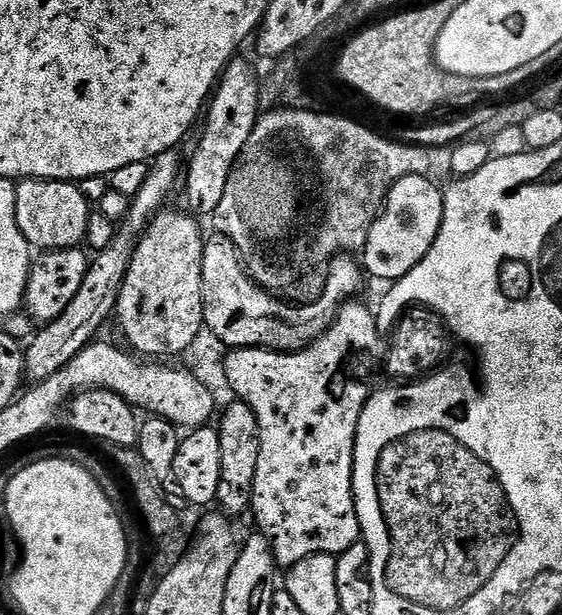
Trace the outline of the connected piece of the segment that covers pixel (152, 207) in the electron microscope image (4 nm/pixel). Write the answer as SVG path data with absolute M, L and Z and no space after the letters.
M178 152L163 153L161 156L154 158L153 164L150 166L150 173L145 179L144 186L137 191L135 197L131 198L131 206L125 215L123 221L118 222L115 230L115 238L113 243L109 243L109 247L98 250L94 254L93 260L88 264L87 274L85 275L85 283L81 283L81 291L77 291L77 295L73 295L73 303L69 303L69 307L65 307L65 311L57 318L56 321L50 321L42 326L43 329L31 341L31 346L26 346L23 358L25 359L26 380L31 383L38 383L49 379L53 375L57 375L57 371L61 371L61 367L65 367L73 358L84 349L86 345L92 344L100 336L99 328L103 325L103 320L107 316L115 313L115 305L119 302L119 292L125 283L125 275L129 271L129 263L131 256L135 253L135 248L139 246L139 239L143 236L148 225L158 213L168 204L167 196L175 189L175 180L181 177L181 161L179 165Z

